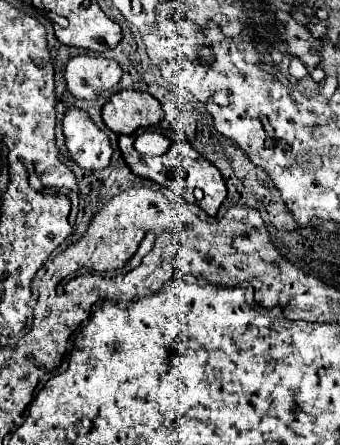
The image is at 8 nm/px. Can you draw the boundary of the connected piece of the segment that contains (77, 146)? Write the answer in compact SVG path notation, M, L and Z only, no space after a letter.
M70 107L66 111L62 125L70 157L82 169L98 171L110 165L112 157L110 139L92 123L92 119L84 111Z

